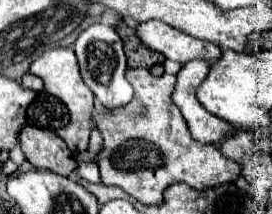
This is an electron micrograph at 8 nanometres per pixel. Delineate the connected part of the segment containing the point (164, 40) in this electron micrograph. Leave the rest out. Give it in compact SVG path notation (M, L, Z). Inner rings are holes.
M160 19L140 23L136 33L146 47L150 47L150 49L162 53L166 59L172 59L178 63L188 63L192 59L214 61L222 55L218 45L214 45L210 41L194 39L194 37L170 27L168 23L160 21Z

